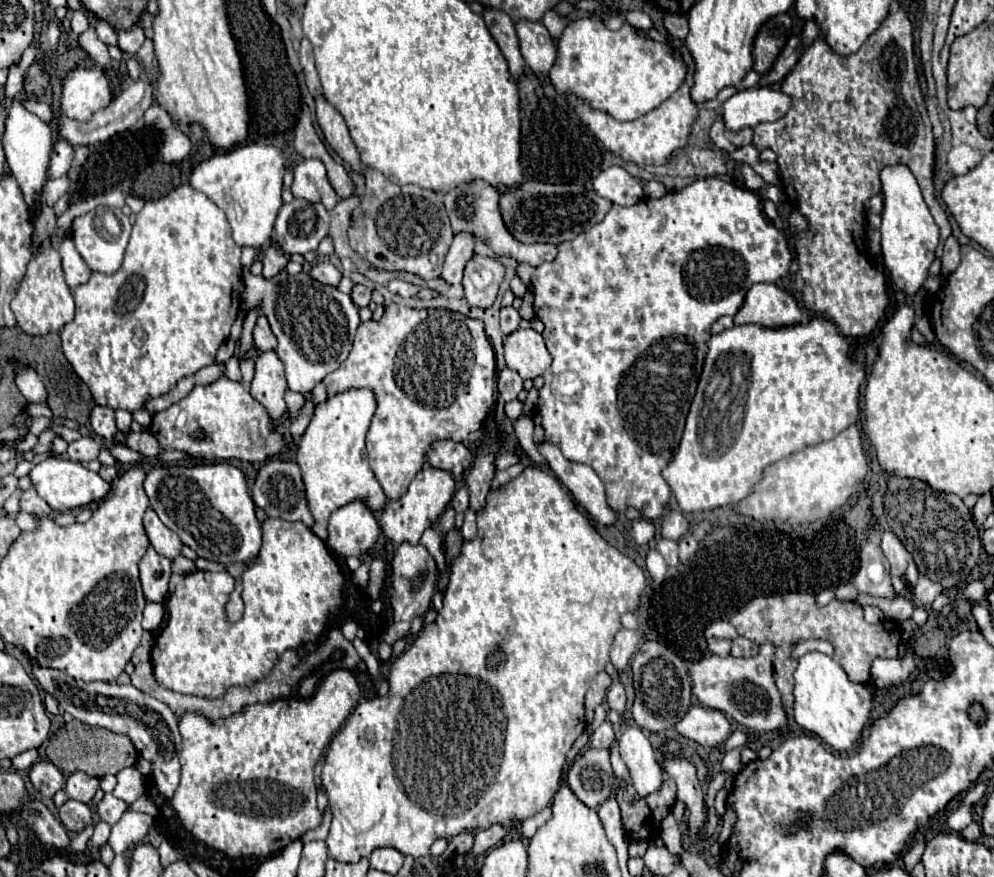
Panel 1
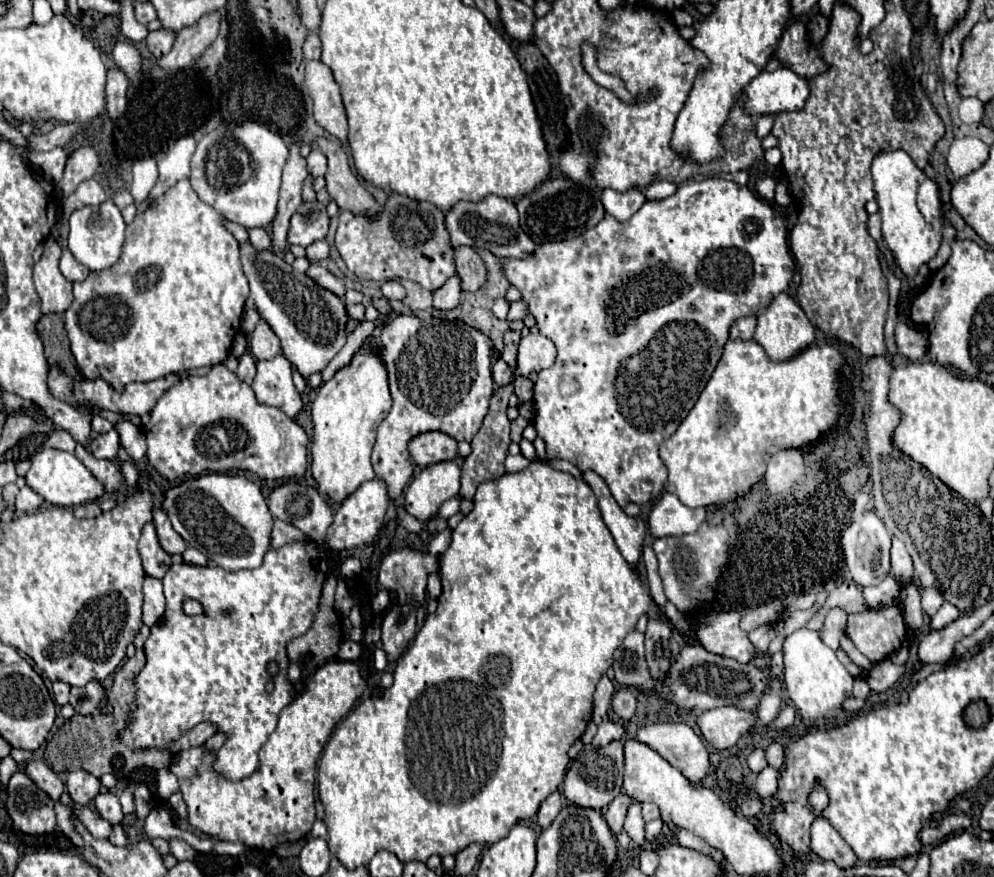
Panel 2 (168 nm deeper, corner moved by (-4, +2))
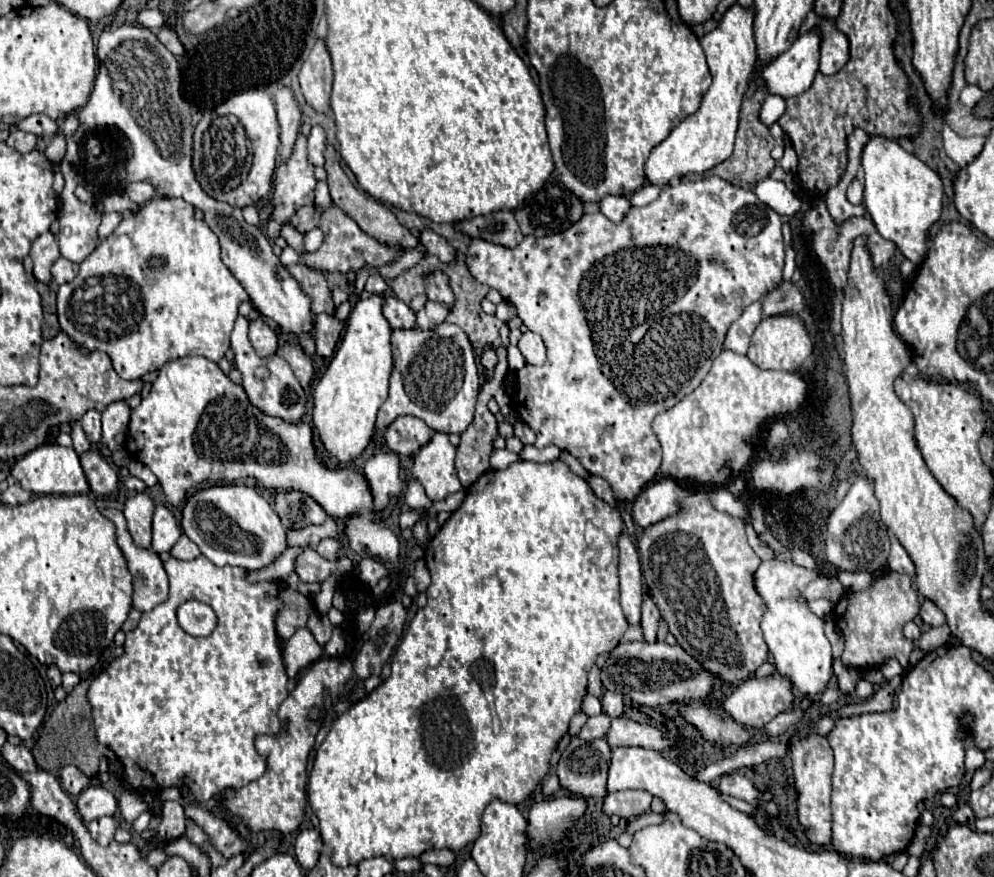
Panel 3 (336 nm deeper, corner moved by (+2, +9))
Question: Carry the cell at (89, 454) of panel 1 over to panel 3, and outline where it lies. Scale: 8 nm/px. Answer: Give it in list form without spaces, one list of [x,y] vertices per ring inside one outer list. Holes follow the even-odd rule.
[[[118,401],[108,405],[102,411],[102,445],[110,451],[118,451],[124,447],[126,433],[130,421],[130,407],[126,401]]]

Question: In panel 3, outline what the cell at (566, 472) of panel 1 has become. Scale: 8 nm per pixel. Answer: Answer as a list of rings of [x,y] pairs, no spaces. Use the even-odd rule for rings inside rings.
[[[628,533],[618,537],[620,549],[620,591],[622,591],[622,609],[628,623],[640,623],[640,603],[642,603],[642,571],[638,551]]]

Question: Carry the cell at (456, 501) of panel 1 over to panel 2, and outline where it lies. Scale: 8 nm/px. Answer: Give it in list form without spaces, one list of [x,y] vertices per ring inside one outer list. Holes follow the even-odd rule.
[[[452,498],[450,502],[444,502],[444,504],[440,506],[440,510],[436,512],[436,516],[438,516],[438,518],[444,518],[444,520],[448,520],[450,516],[454,516],[454,514],[460,510],[458,502],[460,502],[460,498]]]

